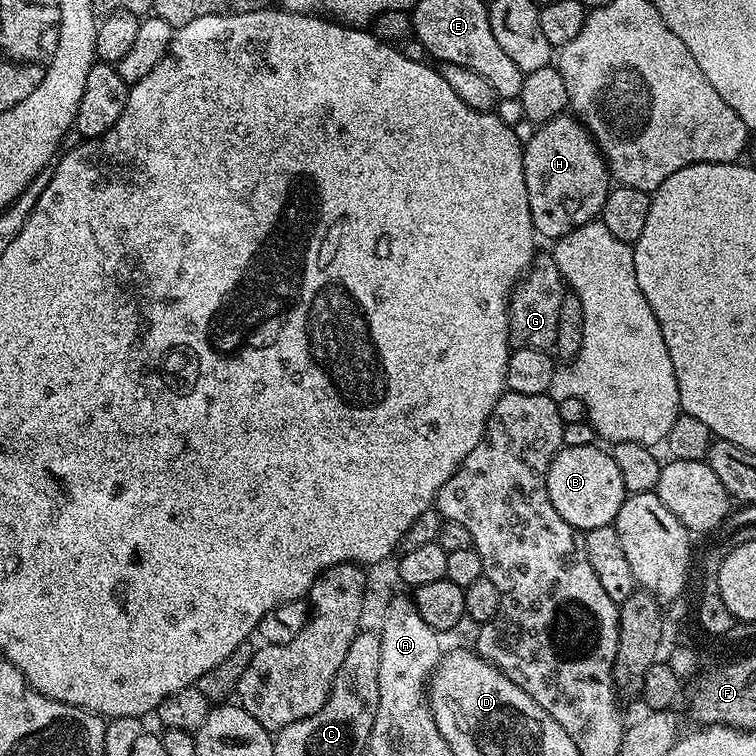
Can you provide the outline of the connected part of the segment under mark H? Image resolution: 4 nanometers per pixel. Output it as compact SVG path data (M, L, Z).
M571 114L555 116L553 120L539 125L535 131L536 133L524 144L524 173L526 174L526 194L530 198L530 216L541 237L559 238L565 236L570 230L589 224L599 217L610 191L608 163L604 161L603 154L592 141L591 134Z

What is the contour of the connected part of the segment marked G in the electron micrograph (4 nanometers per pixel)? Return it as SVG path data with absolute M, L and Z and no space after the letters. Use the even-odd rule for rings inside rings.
M551 254L537 255L532 262L532 267L524 273L522 279L512 290L512 298L508 301L508 334L511 343L516 348L542 348L551 349L558 338L559 307L562 306L562 298L566 294L566 285L563 276L558 270Z

